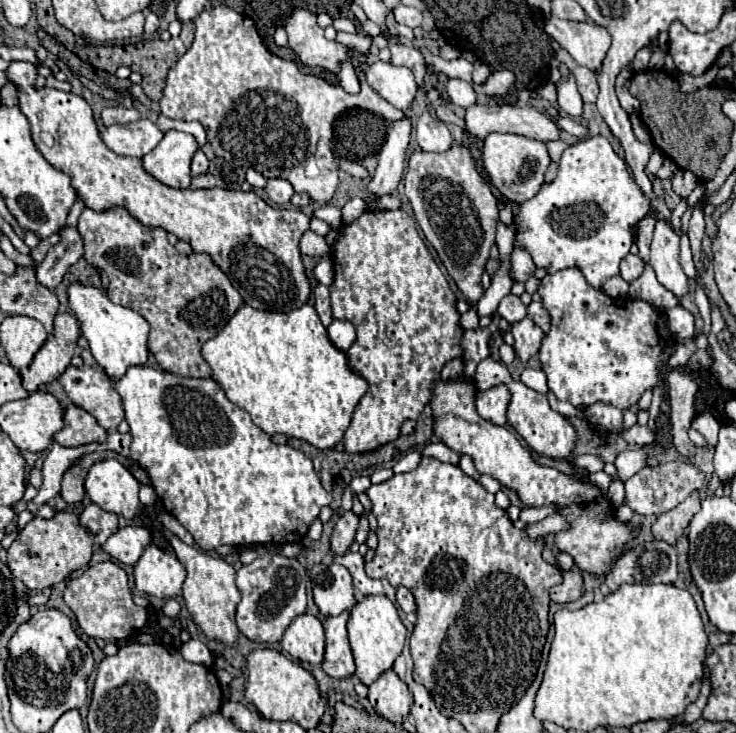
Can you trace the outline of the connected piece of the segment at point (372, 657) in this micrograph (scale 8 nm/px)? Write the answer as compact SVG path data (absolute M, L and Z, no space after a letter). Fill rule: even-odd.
M366 595L362 601L358 601L348 619L348 635L350 635L350 647L354 653L354 663L356 663L356 677L364 683L370 685L376 681L378 675L388 671L394 663L394 659L400 655L404 641L406 641L406 627L400 621L400 615L390 599L386 595Z

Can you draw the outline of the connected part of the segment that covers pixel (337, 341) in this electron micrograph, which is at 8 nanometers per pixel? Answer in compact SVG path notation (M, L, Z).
M334 319L328 327L328 337L330 337L330 341L334 343L336 349L346 353L350 349L350 345L354 343L354 339L356 339L354 325L350 321L336 321Z

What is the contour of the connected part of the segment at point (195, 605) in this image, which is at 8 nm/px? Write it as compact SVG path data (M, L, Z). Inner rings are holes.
M174 537L170 541L170 545L172 545L178 561L188 571L188 575L184 579L184 587L182 587L182 597L184 597L184 603L186 603L194 623L204 631L204 635L208 639L222 641L224 645L234 645L236 637L238 637L234 613L236 613L236 605L242 597L242 593L238 591L238 587L234 583L234 579L236 579L234 567L228 565L222 557L208 555L202 549L196 549L196 547L182 543L178 537Z

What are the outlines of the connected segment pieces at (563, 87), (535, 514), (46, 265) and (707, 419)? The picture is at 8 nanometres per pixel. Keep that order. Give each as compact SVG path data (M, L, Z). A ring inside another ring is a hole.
M568 71L566 79L558 85L558 105L570 117L578 119L582 115L582 97L580 97L580 93L576 89L572 71Z
M552 503L552 505L546 505L546 507L538 507L538 509L532 509L532 507L522 509L520 519L526 521L526 523L536 523L536 521L542 521L544 517L552 517L552 515L556 515L556 513L558 513L558 509L556 509L554 503Z
M64 229L60 235L62 241L50 247L46 259L36 267L38 283L50 287L50 291L54 291L60 285L66 271L82 257L82 237L78 235L78 231Z
M702 413L702 415L698 415L698 417L692 421L692 427L698 429L710 445L716 445L716 441L718 441L720 421L714 419L710 413Z

